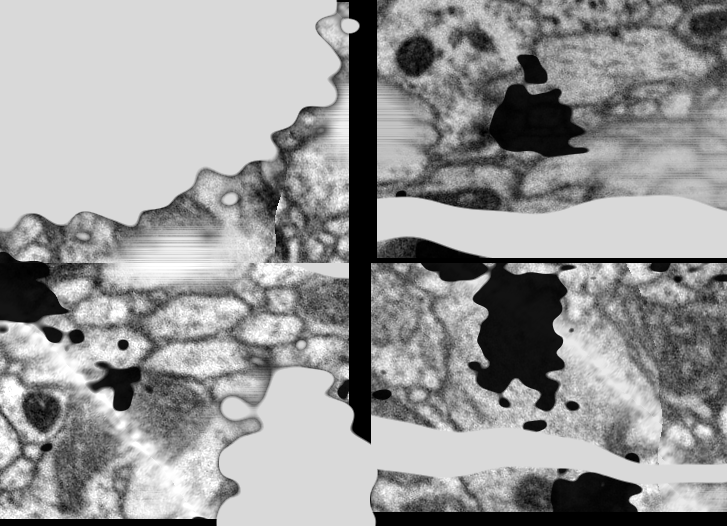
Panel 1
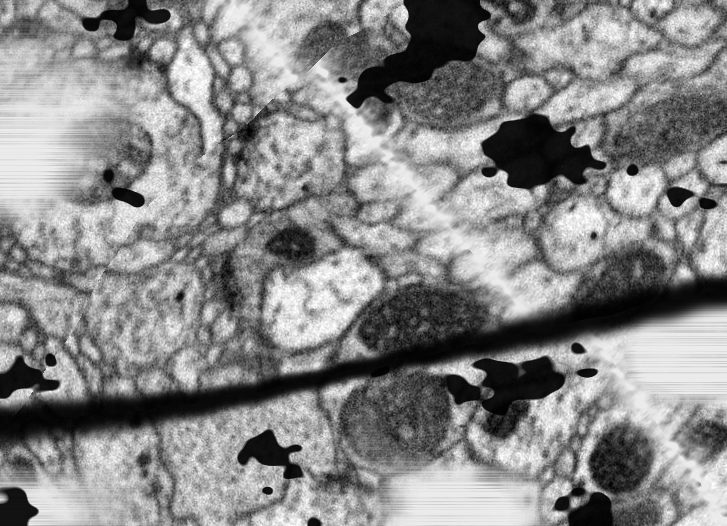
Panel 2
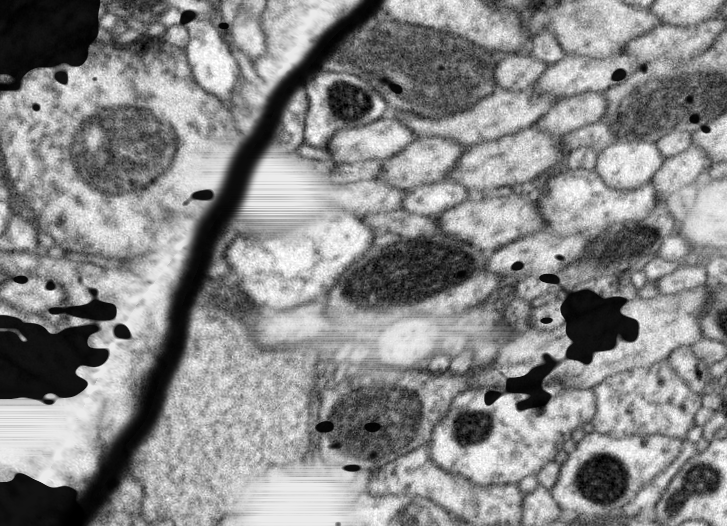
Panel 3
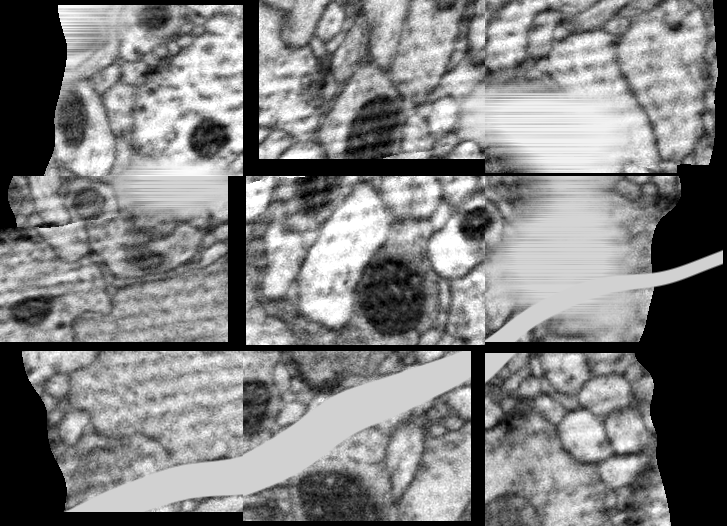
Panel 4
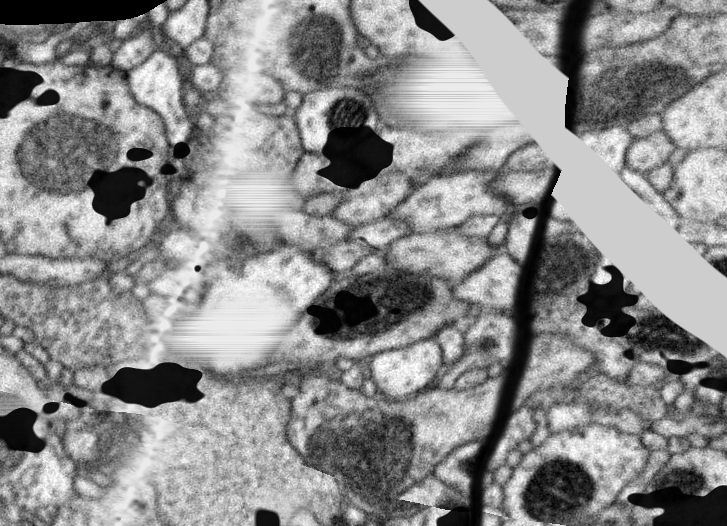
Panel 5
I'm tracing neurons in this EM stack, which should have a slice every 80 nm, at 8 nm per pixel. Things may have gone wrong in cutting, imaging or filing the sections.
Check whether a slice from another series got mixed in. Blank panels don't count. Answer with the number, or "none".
none

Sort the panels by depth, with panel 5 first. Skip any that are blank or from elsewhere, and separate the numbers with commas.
5, 2, 3, 1, 4

